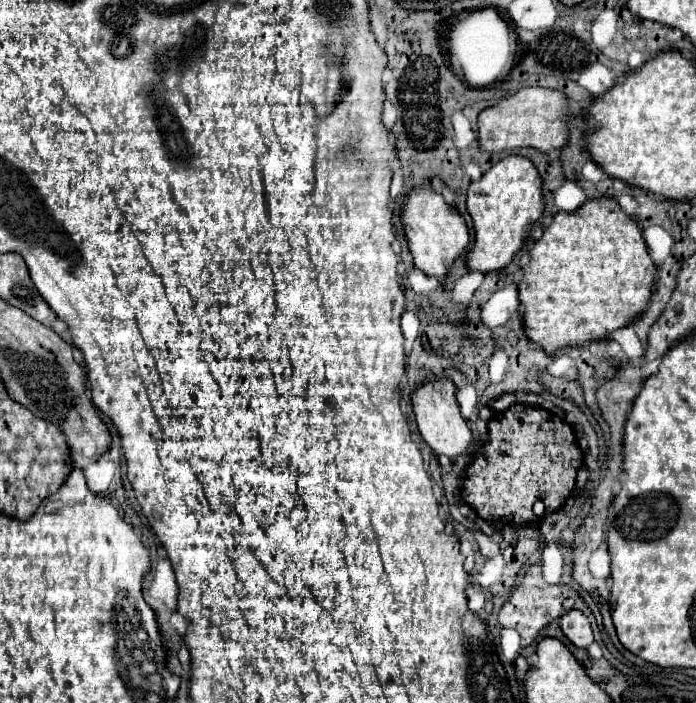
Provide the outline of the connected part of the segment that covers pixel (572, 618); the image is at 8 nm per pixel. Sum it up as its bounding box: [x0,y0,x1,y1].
[560,611,594,647]

